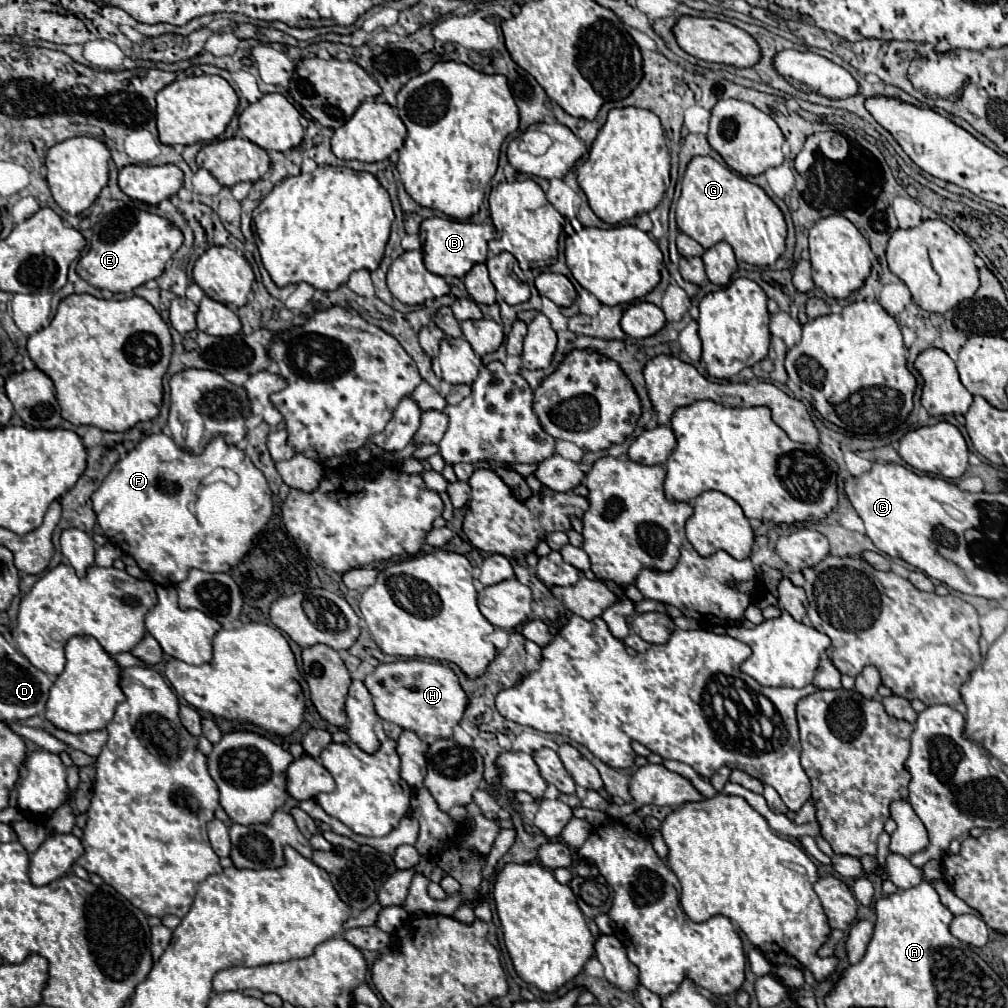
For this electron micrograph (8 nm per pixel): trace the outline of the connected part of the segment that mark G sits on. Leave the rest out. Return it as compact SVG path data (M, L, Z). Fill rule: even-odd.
M708 156L692 158L682 176L676 222L680 232L700 242L702 248L710 248L724 240L732 246L738 260L754 266L774 264L784 252L786 222L780 208L760 186L748 182Z

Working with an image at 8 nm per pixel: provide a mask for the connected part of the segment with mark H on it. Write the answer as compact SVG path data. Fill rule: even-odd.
M398 660L392 664L380 664L370 676L366 676L364 684L370 690L376 714L382 720L412 730L420 738L452 736L452 728L460 722L466 708L466 694L458 684L456 674L442 662Z

